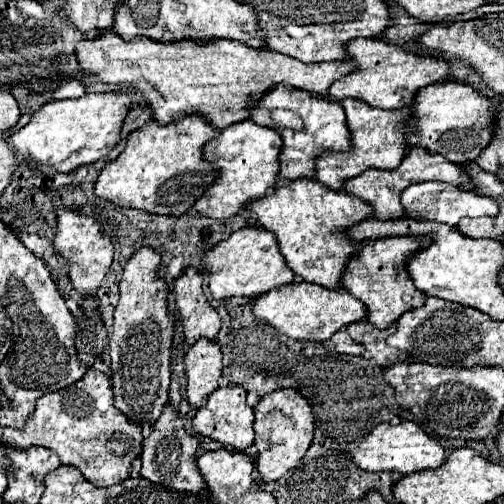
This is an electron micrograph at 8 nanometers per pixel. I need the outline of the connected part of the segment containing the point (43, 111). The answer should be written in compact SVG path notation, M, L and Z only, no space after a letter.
M89 93L77 99L51 101L37 109L23 129L11 135L11 143L25 161L29 157L27 165L43 177L69 173L109 155L119 141L121 123L129 107L131 99L125 93Z

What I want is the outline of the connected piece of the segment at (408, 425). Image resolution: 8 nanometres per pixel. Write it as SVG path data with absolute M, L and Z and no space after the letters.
M401 421L397 425L379 423L369 435L349 443L347 453L355 467L363 471L397 471L401 475L411 475L421 469L437 469L445 461L445 449L413 421Z

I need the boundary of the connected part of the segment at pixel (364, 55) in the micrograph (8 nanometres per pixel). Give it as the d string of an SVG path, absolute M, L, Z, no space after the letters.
M353 39L351 43L347 43L347 59L355 63L355 69L349 75L345 75L341 81L337 79L335 83L331 83L327 91L327 99L341 101L345 97L355 97L379 109L409 107L409 103L413 101L413 95L421 87L427 87L439 79L445 79L449 69L443 59L405 53L401 47L383 43L381 39Z

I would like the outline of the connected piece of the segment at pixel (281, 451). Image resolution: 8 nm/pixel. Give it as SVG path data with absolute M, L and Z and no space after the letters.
M277 389L265 395L255 405L255 447L257 447L255 465L263 483L277 481L301 461L301 457L311 445L313 429L315 423L313 423L309 401L297 395L297 391Z

